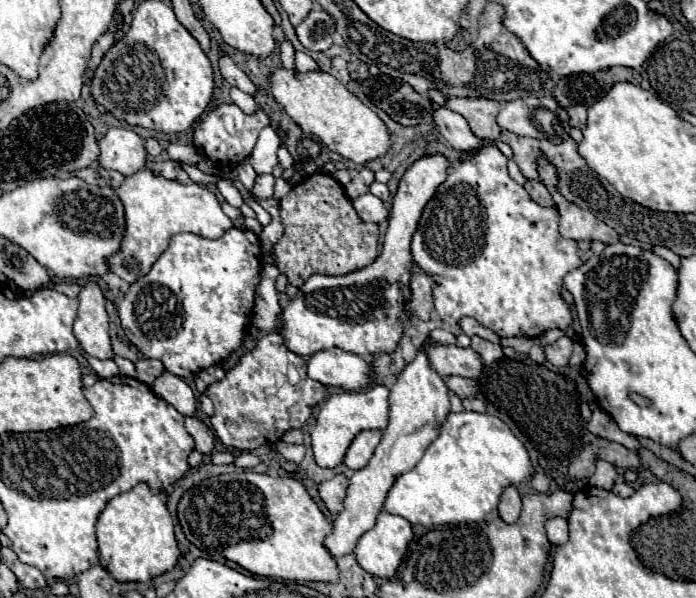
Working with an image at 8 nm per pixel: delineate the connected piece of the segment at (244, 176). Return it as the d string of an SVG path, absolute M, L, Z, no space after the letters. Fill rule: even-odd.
M246 158L244 162L240 162L240 166L238 166L238 180L244 184L244 188L246 190L250 190L252 186L254 186L254 180L256 180L256 172L254 172L254 168L250 166L250 160Z

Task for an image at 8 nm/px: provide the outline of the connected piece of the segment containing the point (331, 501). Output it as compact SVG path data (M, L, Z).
M342 474L318 484L318 494L320 494L324 506L328 508L328 512L336 514L342 510L342 498L346 494L346 484L348 484L348 480Z

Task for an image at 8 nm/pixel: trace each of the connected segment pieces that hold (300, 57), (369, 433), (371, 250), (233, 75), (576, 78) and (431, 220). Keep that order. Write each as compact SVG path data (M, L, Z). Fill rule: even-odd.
M296 52L296 68L300 72L308 72L308 70L318 70L318 64L304 52Z
M362 430L362 432L358 432L356 438L352 440L352 444L346 450L344 464L350 470L364 468L368 464L370 456L374 454L376 446L380 444L380 440L382 440L382 432L380 430Z
M314 174L294 186L280 200L284 236L274 246L276 268L288 276L292 286L302 286L312 274L348 274L374 262L378 256L378 226L362 224L346 198L344 188L328 174Z
M220 50L218 54L220 54L220 56L218 56L218 66L220 66L222 78L224 78L230 86L236 86L236 88L240 88L240 90L244 90L244 92L248 92L248 94L254 94L256 86L254 86L254 84L250 82L250 78L234 64L234 60L228 56L228 52L226 52L226 50Z
M604 70L598 72L596 76L594 74L566 76L566 78L560 78L556 82L554 98L558 100L558 104L562 108L572 106L572 104L590 106L590 104L594 104L594 100L602 98L614 82L616 80L612 80L612 76L606 74Z
M492 144L478 148L470 158L462 160L438 186L412 236L412 258L424 274L438 276L438 296L434 296L434 308L450 326L456 326L456 322L464 316L472 316L482 326L494 330L500 338L538 338L550 328L564 330L572 324L570 308L562 300L560 292L564 274L580 266L578 242L564 240L558 234L556 208L536 204L528 192L510 178L506 156Z

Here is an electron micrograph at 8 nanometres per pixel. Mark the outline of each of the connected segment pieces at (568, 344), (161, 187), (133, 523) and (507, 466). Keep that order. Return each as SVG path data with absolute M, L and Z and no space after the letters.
M562 336L560 340L556 340L554 344L548 344L544 346L544 354L546 354L546 360L554 366L568 366L568 358L570 358L570 352L572 352L572 340Z
M140 170L134 176L128 176L124 184L116 188L116 196L124 204L126 232L122 236L120 250L106 258L106 266L128 284L138 282L146 276L146 272L150 272L152 264L168 248L170 236L178 232L192 232L206 240L216 240L232 228L232 220L222 212L222 206L212 192L198 184L182 186L176 180L152 176L150 170Z
M138 484L132 490L118 494L106 504L96 522L96 536L98 562L118 582L150 582L172 570L180 554L166 502L146 484Z
M450 412L440 424L438 438L424 450L420 462L394 480L384 510L426 528L480 522L496 508L504 486L518 486L530 474L532 464L526 448L502 420L480 412Z

